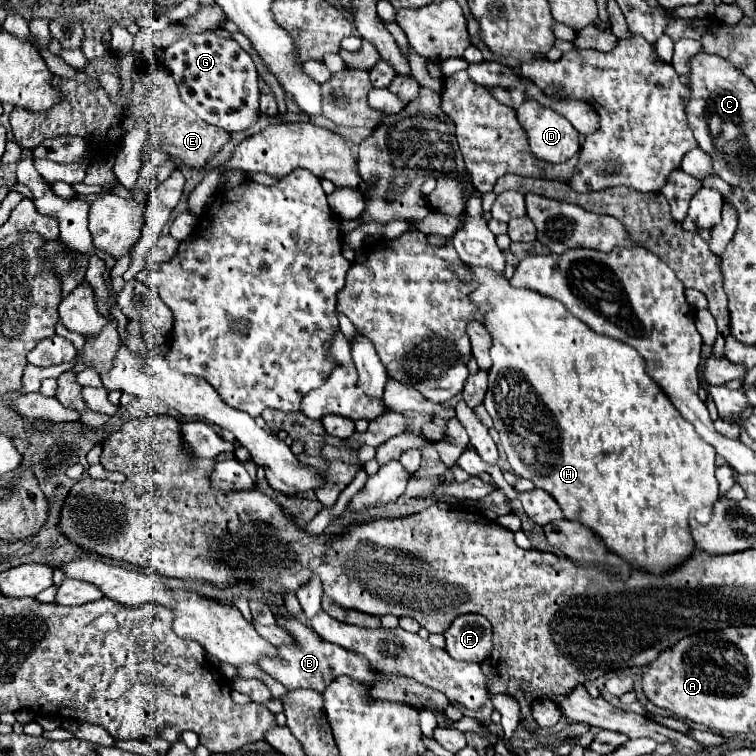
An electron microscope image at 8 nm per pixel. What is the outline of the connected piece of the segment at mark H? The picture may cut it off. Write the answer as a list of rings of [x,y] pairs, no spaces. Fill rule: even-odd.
[[[464,264],[454,266],[452,270],[462,280],[472,280],[478,284],[478,290],[470,296],[472,302],[488,302],[492,306],[492,310],[484,314],[484,326],[494,338],[494,346],[490,348],[494,364],[488,372],[488,392],[484,406],[494,420],[494,428],[500,434],[500,444],[506,450],[512,472],[520,478],[532,480],[534,488],[550,492],[550,496],[554,496],[554,500],[562,508],[566,520],[576,520],[582,526],[590,528],[596,536],[604,540],[610,552],[624,558],[632,568],[642,568],[644,572],[668,572],[670,568],[674,568],[674,564],[682,564],[682,560],[688,560],[696,548],[690,532],[690,518],[698,520],[698,524],[706,524],[712,516],[712,504],[718,500],[718,482],[714,476],[716,452],[710,444],[702,440],[702,436],[694,432],[694,426],[682,418],[682,414],[670,404],[668,396],[662,390],[658,390],[658,384],[646,374],[644,362],[638,356],[638,352],[634,348],[628,348],[628,344],[622,344],[620,340],[596,334],[576,316],[570,316],[562,302],[526,288],[512,288],[504,276],[496,276],[490,268],[472,268]]]

